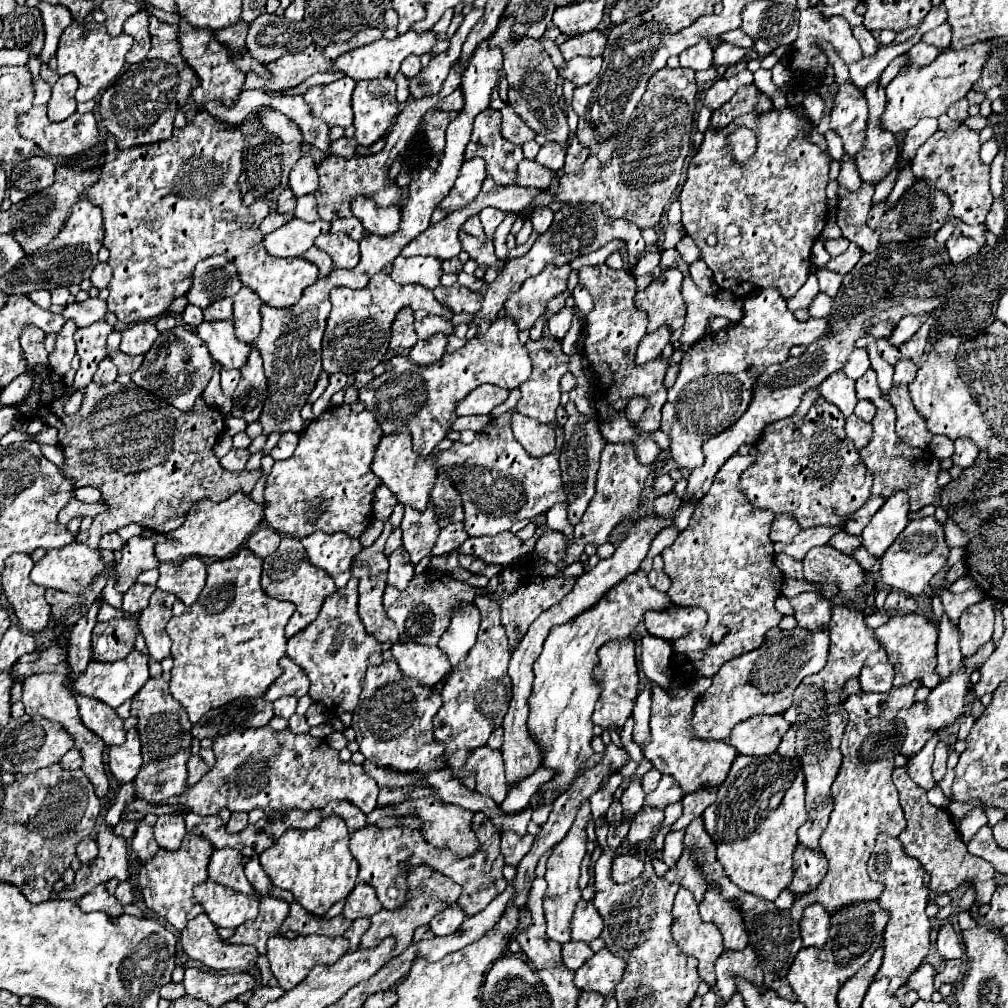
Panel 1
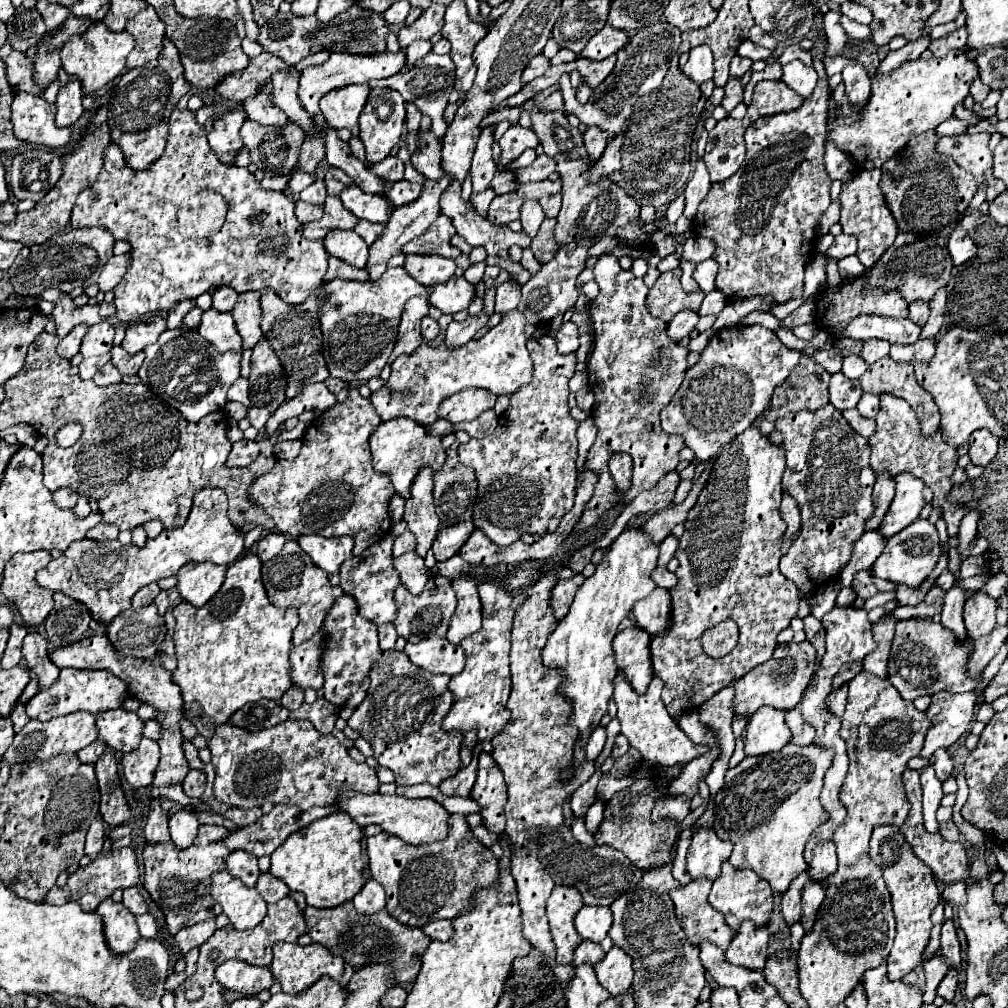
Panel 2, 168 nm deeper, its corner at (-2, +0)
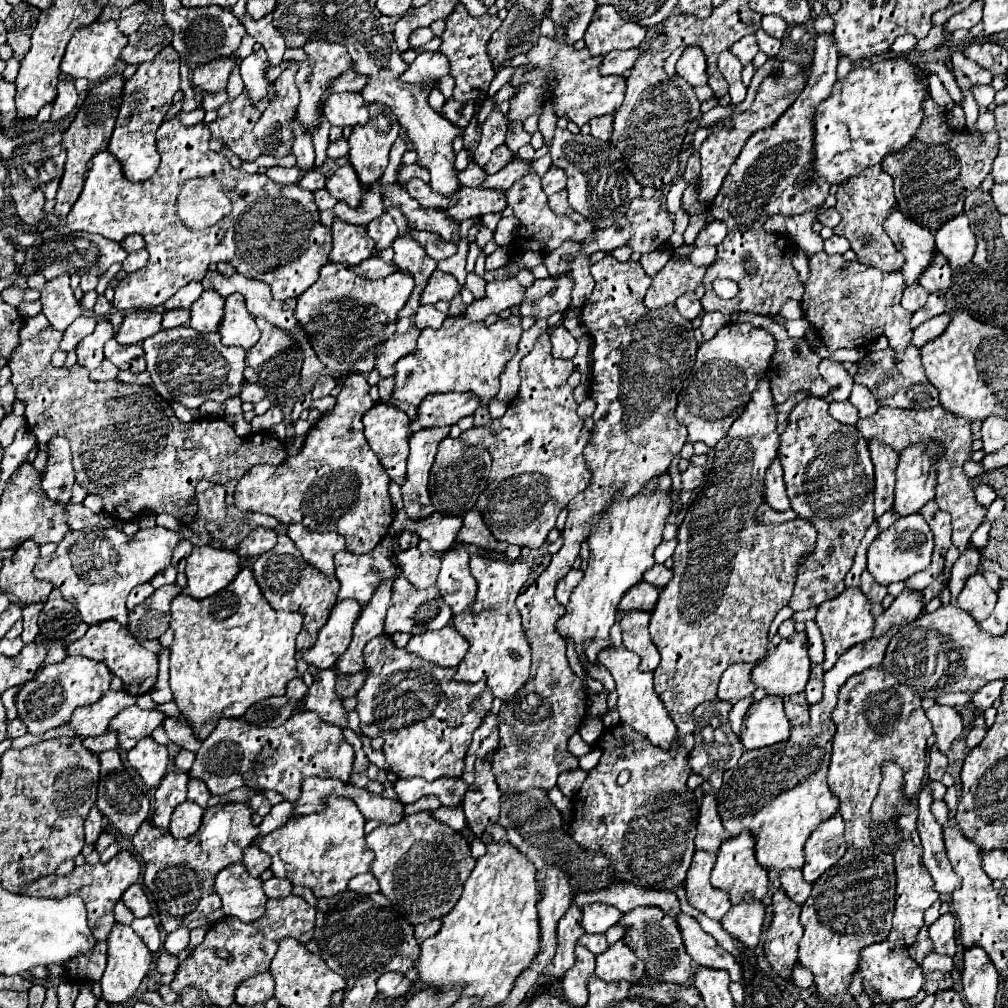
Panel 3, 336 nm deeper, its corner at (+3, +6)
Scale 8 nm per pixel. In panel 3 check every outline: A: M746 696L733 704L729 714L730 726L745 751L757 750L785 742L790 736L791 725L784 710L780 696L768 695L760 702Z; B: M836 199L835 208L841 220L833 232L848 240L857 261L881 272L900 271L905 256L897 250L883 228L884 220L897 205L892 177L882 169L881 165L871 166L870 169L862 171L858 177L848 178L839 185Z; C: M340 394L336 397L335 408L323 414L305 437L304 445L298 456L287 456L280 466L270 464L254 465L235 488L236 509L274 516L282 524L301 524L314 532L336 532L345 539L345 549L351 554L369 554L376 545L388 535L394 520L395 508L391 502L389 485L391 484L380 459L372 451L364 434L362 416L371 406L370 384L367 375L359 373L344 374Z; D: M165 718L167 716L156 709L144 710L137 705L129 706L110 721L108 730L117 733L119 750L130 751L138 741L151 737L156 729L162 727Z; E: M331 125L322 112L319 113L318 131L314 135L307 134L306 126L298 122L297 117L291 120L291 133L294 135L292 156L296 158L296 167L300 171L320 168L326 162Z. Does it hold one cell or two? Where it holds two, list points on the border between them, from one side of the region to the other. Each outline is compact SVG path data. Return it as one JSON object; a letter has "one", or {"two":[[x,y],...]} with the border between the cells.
{"A":{"two":[[754,702],[745,711],[739,735]]},"B":"one","C":"one","D":"one","E":{"two":[[311,135],[310,138],[314,148],[313,167]]}}

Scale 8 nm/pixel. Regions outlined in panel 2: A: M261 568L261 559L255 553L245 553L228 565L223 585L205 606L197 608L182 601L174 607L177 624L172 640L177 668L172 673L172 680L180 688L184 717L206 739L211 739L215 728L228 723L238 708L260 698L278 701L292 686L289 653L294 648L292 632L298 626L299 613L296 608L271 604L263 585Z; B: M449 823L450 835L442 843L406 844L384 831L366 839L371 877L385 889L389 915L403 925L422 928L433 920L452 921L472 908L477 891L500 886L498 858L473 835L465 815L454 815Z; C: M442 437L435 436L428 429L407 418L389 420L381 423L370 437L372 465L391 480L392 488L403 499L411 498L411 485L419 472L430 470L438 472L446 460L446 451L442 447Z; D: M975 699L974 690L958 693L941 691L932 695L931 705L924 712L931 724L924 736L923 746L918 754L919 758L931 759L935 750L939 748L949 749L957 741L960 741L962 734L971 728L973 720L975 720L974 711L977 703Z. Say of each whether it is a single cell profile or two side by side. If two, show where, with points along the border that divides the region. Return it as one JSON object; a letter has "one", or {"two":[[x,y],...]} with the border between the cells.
{"A":"one","B":"one","C":"one","D":"one"}

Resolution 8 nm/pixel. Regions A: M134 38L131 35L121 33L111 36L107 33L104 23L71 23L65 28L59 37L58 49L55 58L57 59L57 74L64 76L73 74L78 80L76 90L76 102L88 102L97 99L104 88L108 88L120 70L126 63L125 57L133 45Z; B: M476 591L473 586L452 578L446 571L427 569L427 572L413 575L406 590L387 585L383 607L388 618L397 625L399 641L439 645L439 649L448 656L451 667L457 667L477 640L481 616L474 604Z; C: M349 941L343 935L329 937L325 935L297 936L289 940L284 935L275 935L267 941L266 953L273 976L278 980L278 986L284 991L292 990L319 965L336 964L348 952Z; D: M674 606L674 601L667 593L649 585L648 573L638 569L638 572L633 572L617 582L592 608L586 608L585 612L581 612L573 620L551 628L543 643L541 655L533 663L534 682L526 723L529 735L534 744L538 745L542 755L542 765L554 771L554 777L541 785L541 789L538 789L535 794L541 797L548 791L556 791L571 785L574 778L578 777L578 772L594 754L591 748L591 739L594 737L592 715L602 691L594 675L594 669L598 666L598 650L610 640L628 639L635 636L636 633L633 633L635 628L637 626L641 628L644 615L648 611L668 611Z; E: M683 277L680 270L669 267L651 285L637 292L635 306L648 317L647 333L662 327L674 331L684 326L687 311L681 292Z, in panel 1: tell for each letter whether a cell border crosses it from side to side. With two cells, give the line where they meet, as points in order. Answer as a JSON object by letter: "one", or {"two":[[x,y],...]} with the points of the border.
{"A":"one","B":{"two":[[473,603],[461,602],[456,607],[450,615],[449,623],[440,636],[438,644]]},"C":"one","D":"one","E":"one"}

